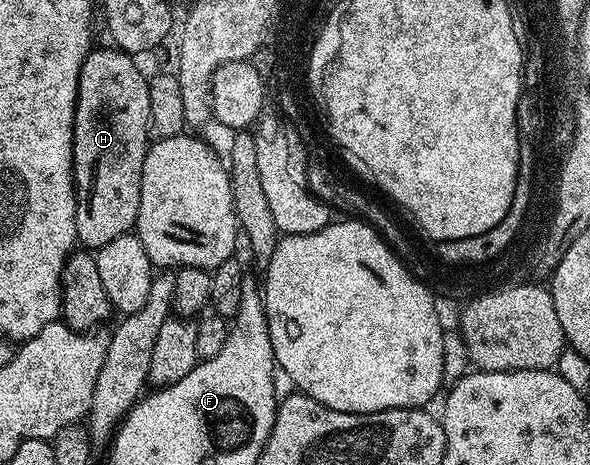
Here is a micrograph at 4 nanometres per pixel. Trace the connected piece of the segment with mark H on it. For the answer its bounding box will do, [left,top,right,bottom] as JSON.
[74,46,150,250]

